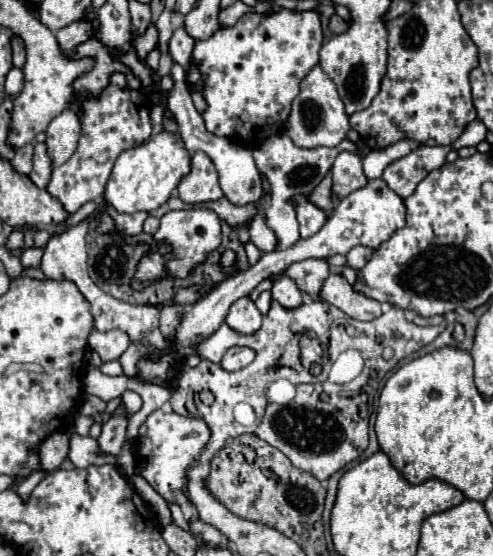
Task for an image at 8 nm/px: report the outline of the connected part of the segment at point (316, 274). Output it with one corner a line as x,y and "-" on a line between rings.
308,258
302,262
294,262
286,274
298,284
302,292
308,292
318,300
318,290
322,282
330,276
330,264
326,258

